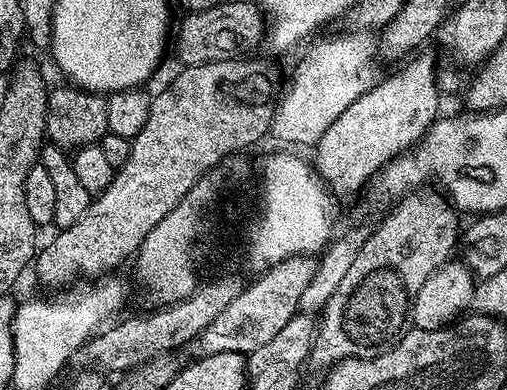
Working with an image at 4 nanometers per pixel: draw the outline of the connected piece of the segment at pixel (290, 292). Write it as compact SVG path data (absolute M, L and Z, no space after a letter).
M297 254L295 258L285 258L280 264L271 266L269 270L259 273L254 283L243 285L240 296L232 300L204 328L201 335L192 342L193 348L202 354L215 354L216 352L236 352L237 354L250 355L256 352L256 348L268 344L288 320L292 320L299 311L300 296L304 294L304 288L308 280L312 280L316 262L313 257Z

